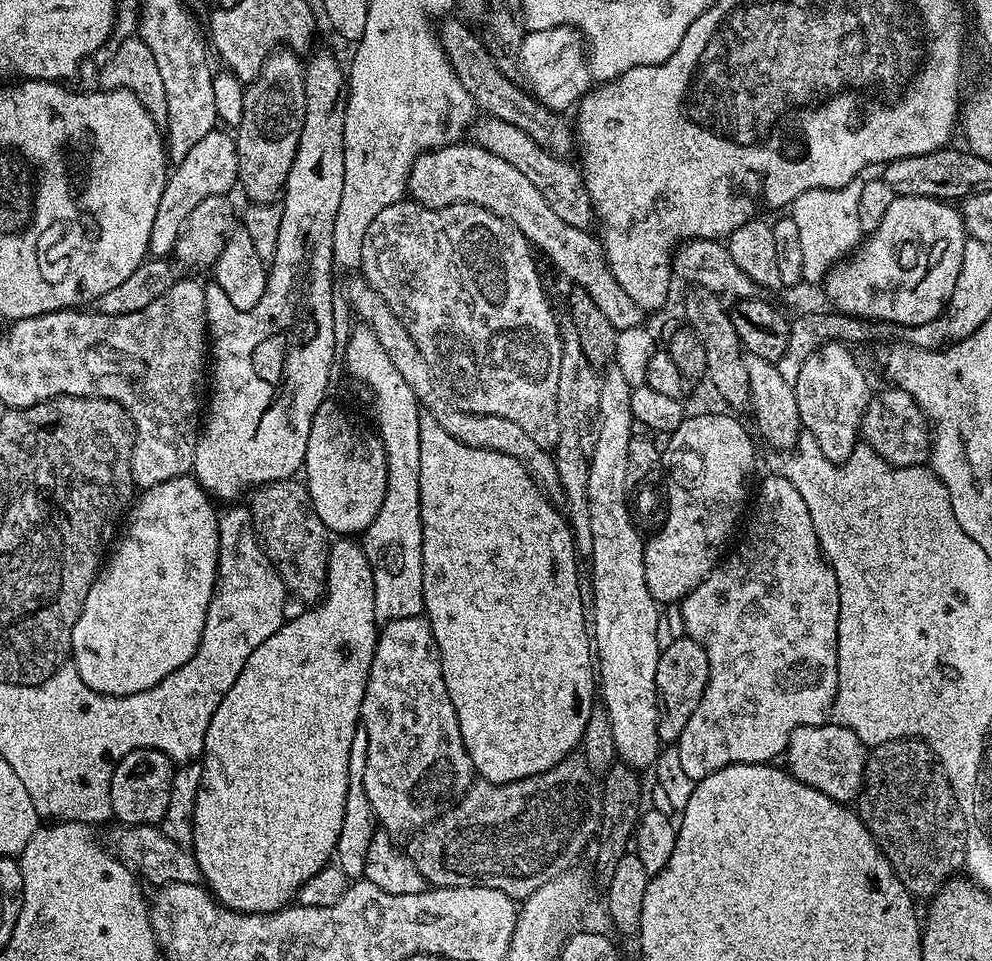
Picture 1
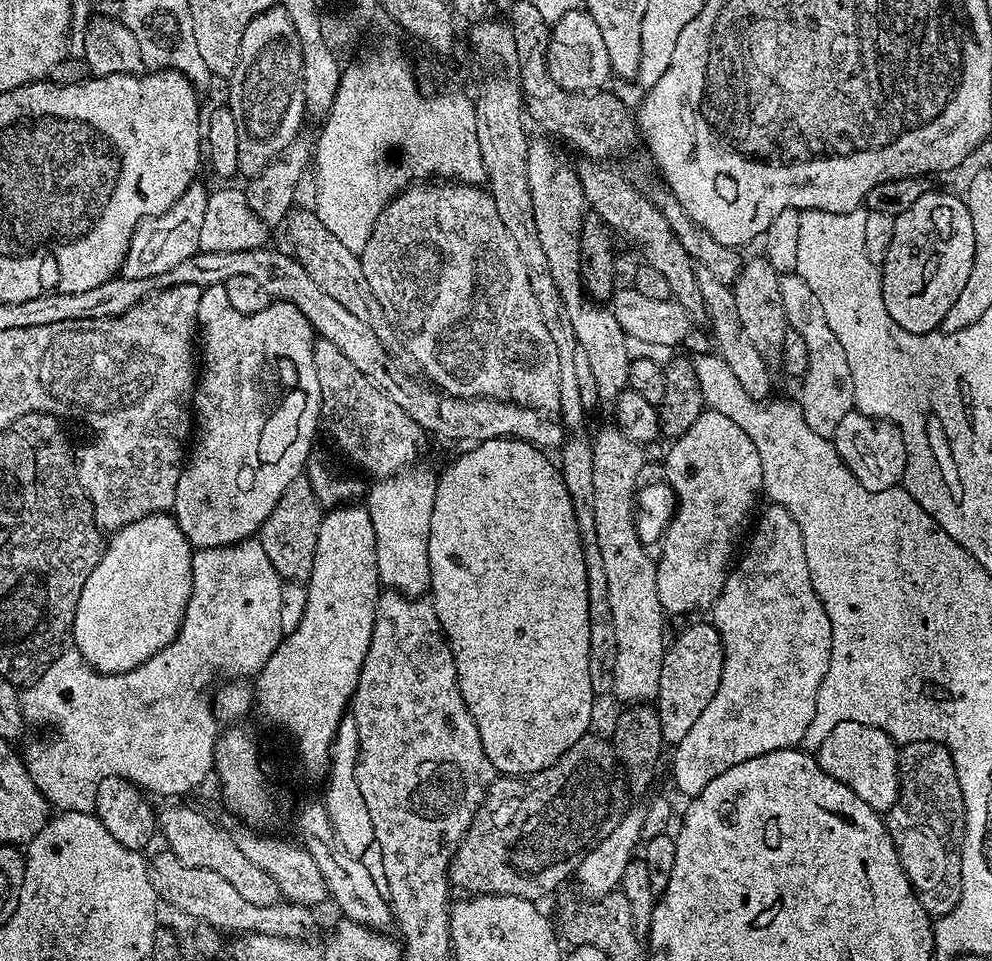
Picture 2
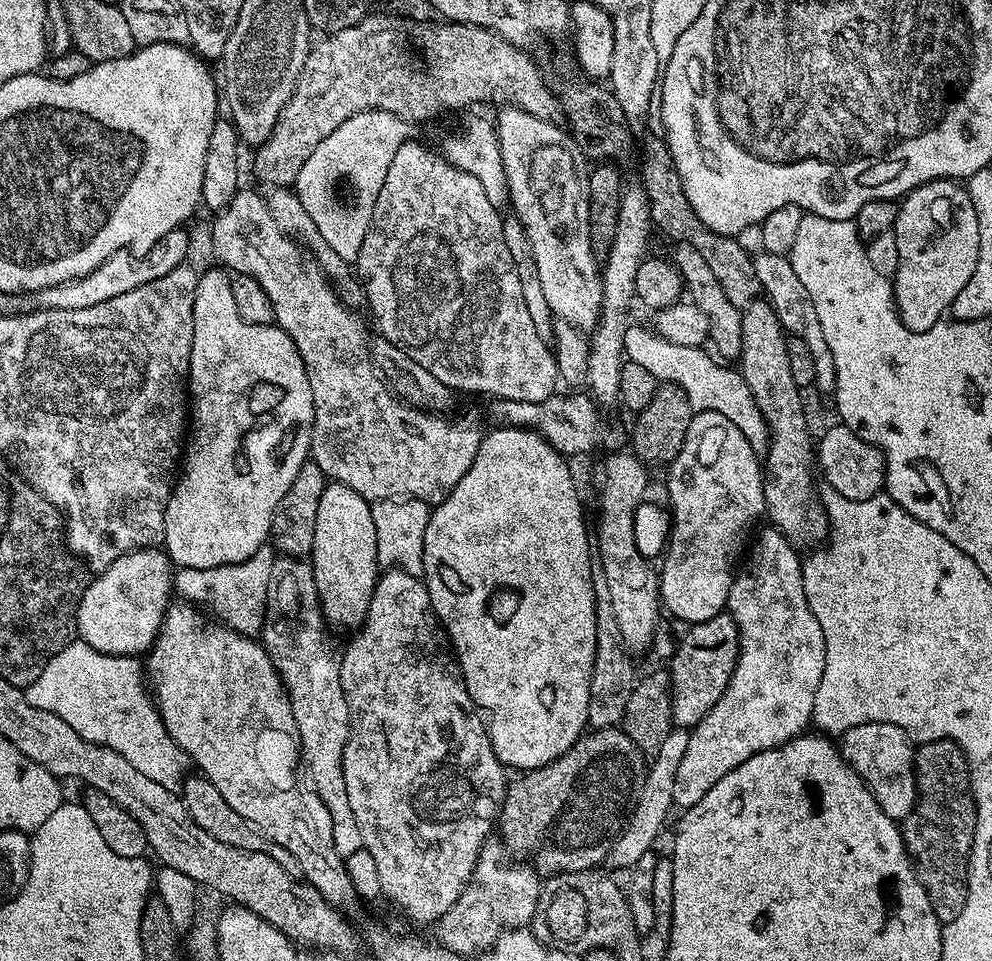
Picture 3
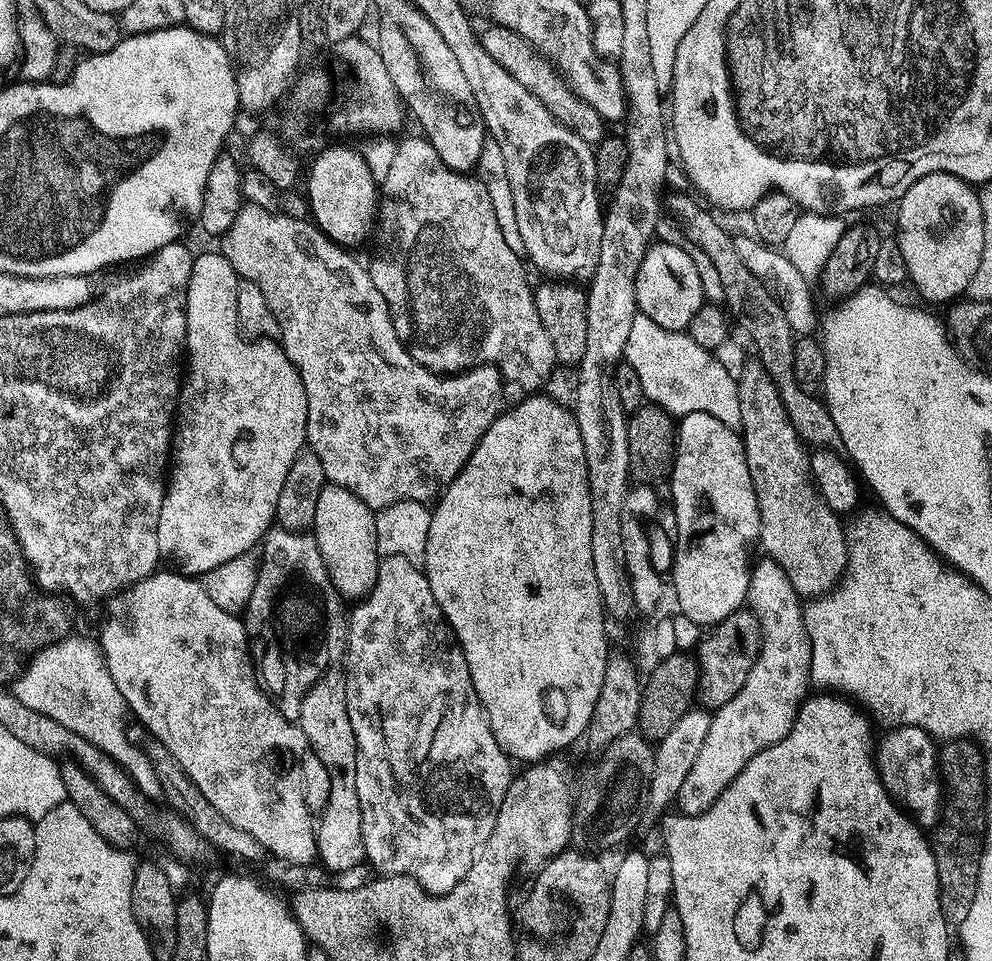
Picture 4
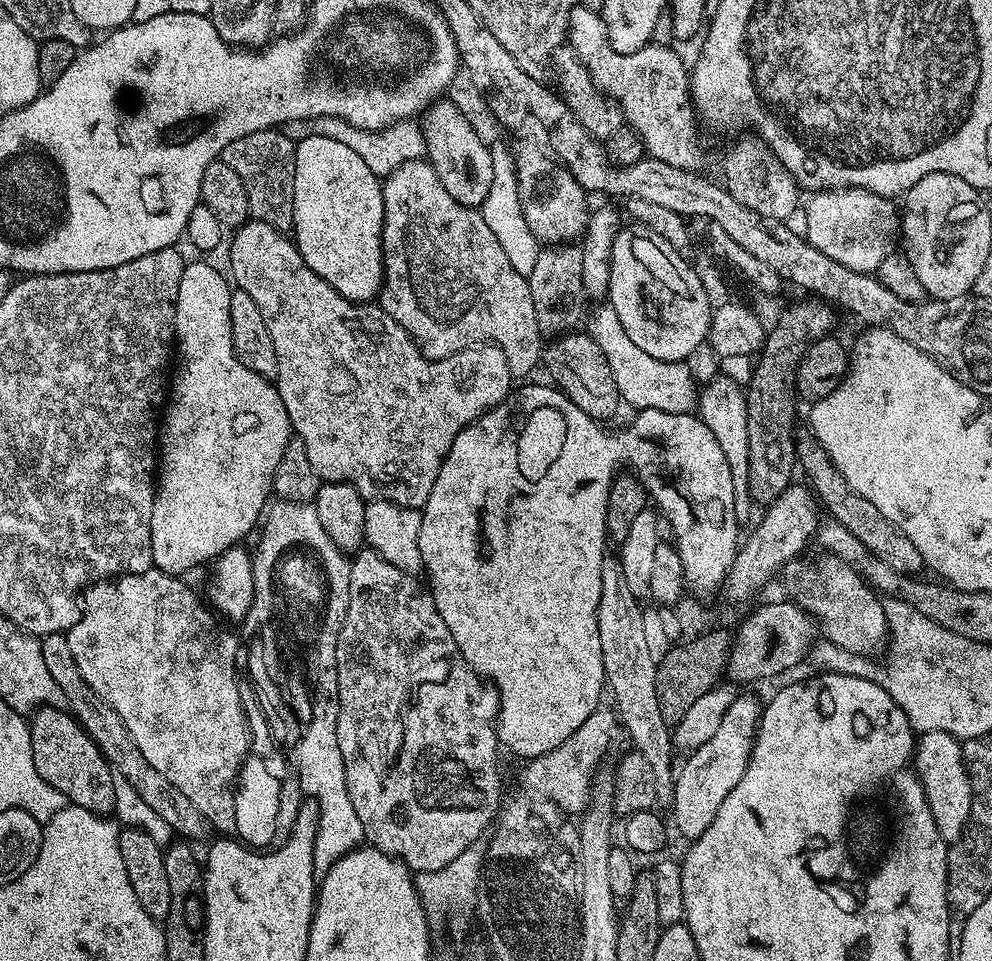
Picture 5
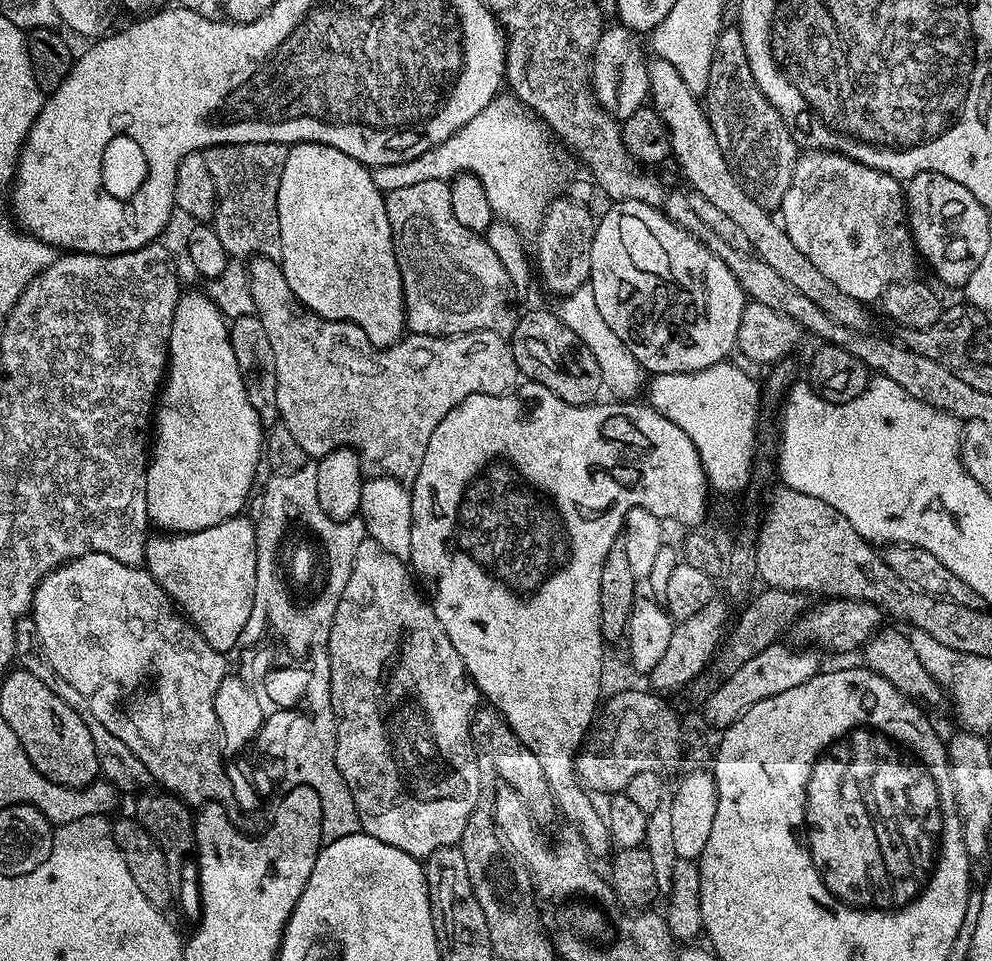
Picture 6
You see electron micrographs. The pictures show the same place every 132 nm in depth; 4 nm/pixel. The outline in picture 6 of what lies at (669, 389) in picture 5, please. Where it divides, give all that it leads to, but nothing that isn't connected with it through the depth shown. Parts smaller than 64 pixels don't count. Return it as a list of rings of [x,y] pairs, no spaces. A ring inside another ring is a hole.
[[[591,283],[578,286],[578,290],[563,297],[559,304],[558,315],[561,322],[570,326],[570,330],[574,330],[574,334],[590,350],[590,354],[594,354],[594,362],[598,362],[601,385],[607,391],[609,388],[616,395],[613,397],[624,402],[631,401],[635,397],[632,395],[639,388],[641,391],[642,388],[642,380],[640,384],[641,366],[637,360],[632,359],[630,350],[622,342],[622,338],[618,338],[618,334],[614,334],[614,330],[610,330],[610,326],[606,326],[606,322],[602,322],[602,314],[598,314],[598,302],[594,302],[594,290]]]

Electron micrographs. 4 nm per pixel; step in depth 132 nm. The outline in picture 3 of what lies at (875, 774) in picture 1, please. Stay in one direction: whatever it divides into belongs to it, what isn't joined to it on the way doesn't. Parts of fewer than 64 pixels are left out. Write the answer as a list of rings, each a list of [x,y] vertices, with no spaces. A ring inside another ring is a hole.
[[[952,740],[926,742],[915,749],[915,754],[916,805],[902,822],[904,845],[916,865],[916,875],[930,898],[930,906],[934,906],[934,914],[941,922],[947,922],[958,918],[958,914],[962,914],[962,906],[966,906],[968,863],[972,857],[976,829],[976,804],[972,800],[968,763],[964,751],[956,743]]]

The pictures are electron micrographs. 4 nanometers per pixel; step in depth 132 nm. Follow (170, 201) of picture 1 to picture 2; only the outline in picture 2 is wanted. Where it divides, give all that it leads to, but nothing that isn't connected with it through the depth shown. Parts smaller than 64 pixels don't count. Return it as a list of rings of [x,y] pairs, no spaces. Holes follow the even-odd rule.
[[[193,182],[182,194],[182,198],[178,198],[178,202],[170,206],[170,210],[143,220],[132,235],[122,275],[126,278],[152,278],[158,274],[166,274],[166,270],[179,266],[185,258],[190,258],[190,254],[199,252],[202,218],[206,218],[209,195],[209,189],[204,189],[200,182]]]

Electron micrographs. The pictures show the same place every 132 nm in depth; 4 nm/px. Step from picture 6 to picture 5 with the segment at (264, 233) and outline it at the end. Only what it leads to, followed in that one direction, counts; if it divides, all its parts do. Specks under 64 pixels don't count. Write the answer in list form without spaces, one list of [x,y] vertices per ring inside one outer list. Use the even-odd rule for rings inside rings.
[[[268,129],[266,131],[254,131],[252,134],[243,135],[242,138],[234,138],[234,142],[230,142],[230,146],[226,146],[222,153],[222,161],[226,166],[230,168],[233,172],[238,174],[243,183],[246,185],[249,192],[249,199],[251,205],[256,209],[256,207],[262,211],[259,213],[268,214],[264,212],[280,212],[282,210],[287,211],[291,205],[294,194],[294,154],[296,153],[295,139],[293,137],[286,136],[281,129]]]

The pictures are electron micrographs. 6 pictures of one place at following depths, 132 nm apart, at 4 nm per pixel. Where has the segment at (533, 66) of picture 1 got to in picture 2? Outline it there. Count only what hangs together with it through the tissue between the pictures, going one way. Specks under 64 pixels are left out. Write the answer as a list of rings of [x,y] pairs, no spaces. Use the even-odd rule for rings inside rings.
[[[588,11],[571,12],[551,25],[548,42],[548,73],[550,78],[554,78],[554,82],[558,82],[558,86],[571,92],[594,92],[603,89],[607,85],[604,83],[613,79],[610,54],[606,54],[606,42],[598,30],[598,22],[594,22]]]

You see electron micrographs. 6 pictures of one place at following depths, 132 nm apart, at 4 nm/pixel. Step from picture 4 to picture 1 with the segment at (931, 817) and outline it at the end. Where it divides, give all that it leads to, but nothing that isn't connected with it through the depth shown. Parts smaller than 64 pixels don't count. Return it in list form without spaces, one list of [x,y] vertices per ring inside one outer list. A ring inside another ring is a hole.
[[[831,722],[794,728],[788,736],[787,771],[798,782],[806,782],[806,786],[814,786],[814,790],[822,790],[822,794],[841,802],[852,802],[859,797],[864,786],[865,759],[866,746],[858,734]]]

